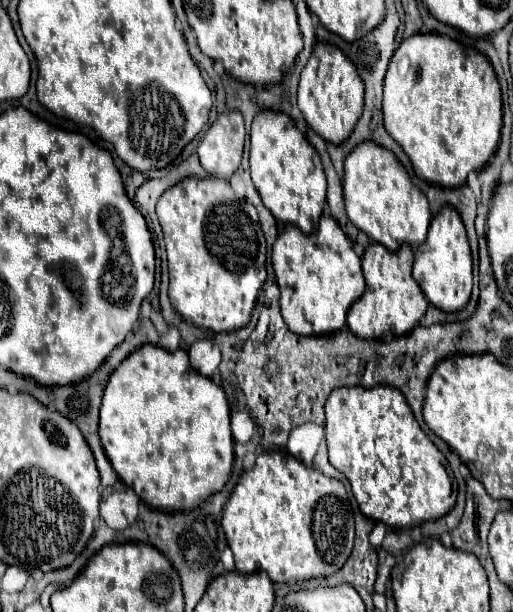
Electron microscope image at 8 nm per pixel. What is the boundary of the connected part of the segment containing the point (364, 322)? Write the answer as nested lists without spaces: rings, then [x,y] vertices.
[[[369,244],[369,246],[367,246],[367,250],[365,250],[365,254],[363,254],[363,274],[365,274],[365,280],[367,280],[367,290],[365,290],[363,296],[351,306],[351,310],[349,310],[349,314],[347,314],[347,326],[349,326],[349,330],[351,330],[357,338],[363,338],[363,340],[367,340],[367,338],[383,338],[387,332],[401,336],[401,334],[411,332],[411,330],[421,322],[421,318],[423,318],[425,312],[427,312],[429,302],[427,302],[425,294],[421,292],[419,284],[413,280],[411,268],[413,268],[413,250],[411,250],[409,244],[403,244],[403,246],[401,246],[399,250],[395,250],[395,252],[387,250],[387,248],[381,246],[381,244]]]

